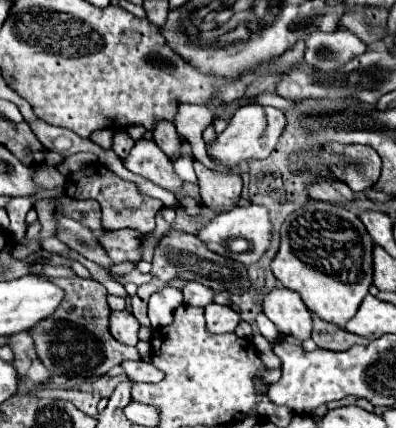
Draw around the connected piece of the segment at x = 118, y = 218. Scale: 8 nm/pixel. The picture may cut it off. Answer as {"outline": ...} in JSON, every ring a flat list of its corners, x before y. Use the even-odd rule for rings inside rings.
{"outline":[[94,165,94,167,82,169,80,173,72,173,66,179,66,193,68,193,68,197,74,197,74,199,88,199,88,197,96,199,102,207,102,227,106,231,132,227,132,229,138,229,140,233,152,233,154,217,160,211,160,207,164,207,162,201,142,195,132,181,120,179,104,165]]}

